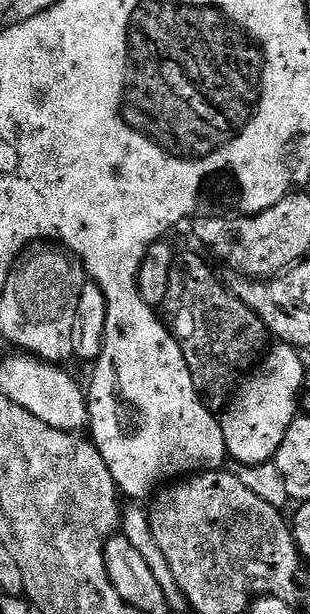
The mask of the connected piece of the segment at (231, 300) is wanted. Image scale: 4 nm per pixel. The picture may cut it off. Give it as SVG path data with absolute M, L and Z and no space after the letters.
M180 251L176 255L161 312L185 354L193 386L212 409L222 409L241 377L254 369L268 347L265 322L245 302L238 300L230 287L215 288L214 270L195 252Z

